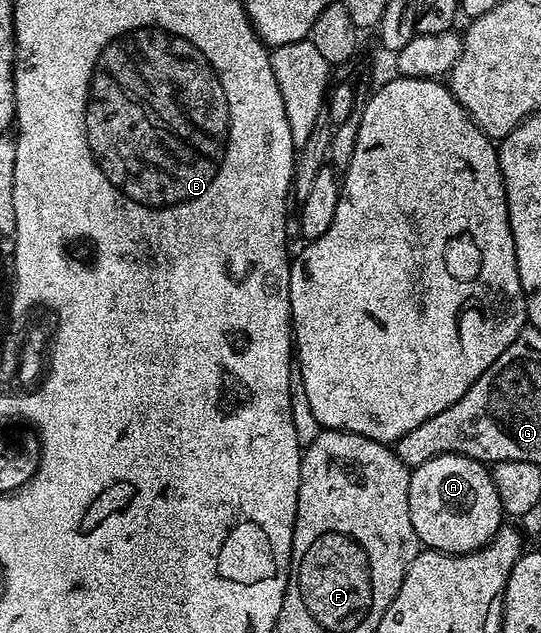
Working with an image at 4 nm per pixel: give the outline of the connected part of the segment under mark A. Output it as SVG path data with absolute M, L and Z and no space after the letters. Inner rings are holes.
M441 454L411 469L408 516L412 516L412 528L416 528L419 543L425 549L438 550L442 554L471 554L474 550L488 545L504 524L502 501L487 463L459 454Z

